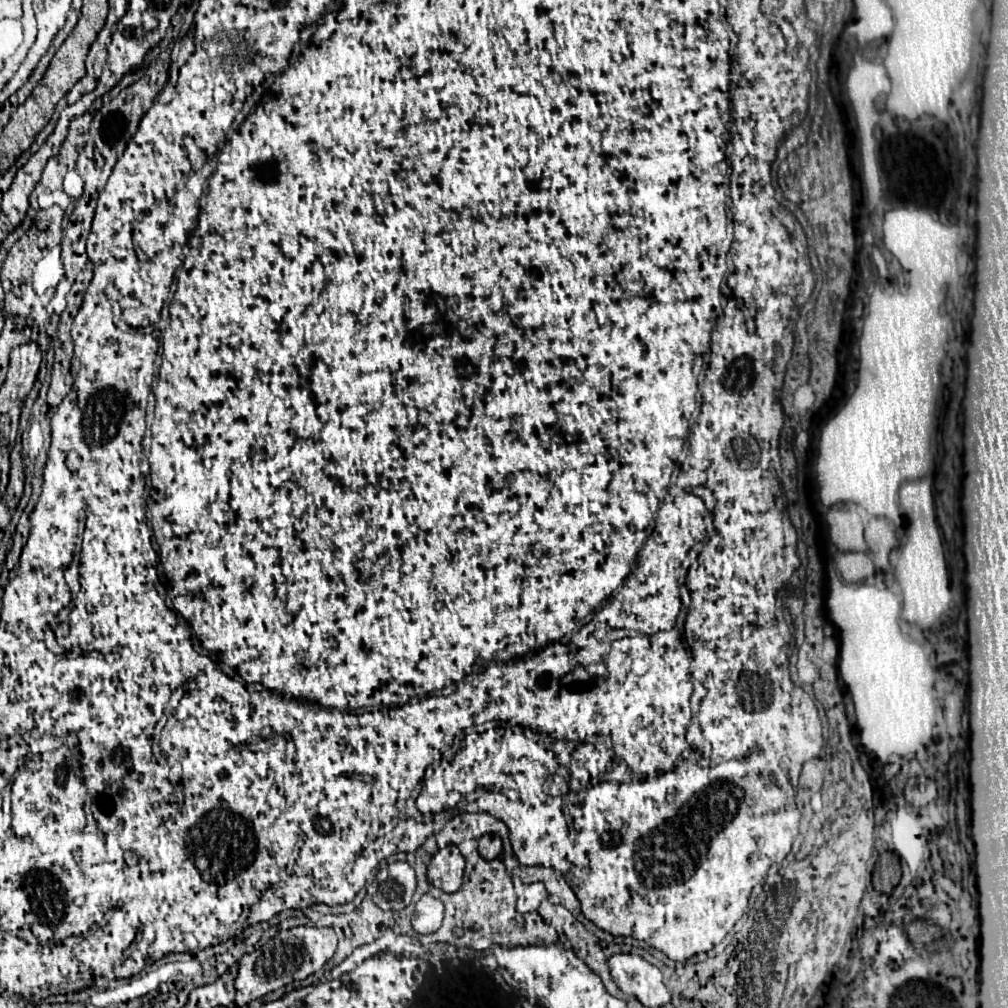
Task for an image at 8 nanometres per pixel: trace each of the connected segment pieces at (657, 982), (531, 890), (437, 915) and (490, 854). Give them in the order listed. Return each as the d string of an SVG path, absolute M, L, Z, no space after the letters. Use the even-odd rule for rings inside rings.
M616 953L608 959L614 983L628 995L634 995L646 1007L662 1007L670 1001L670 993L662 981L658 967L632 953Z
M532 883L526 887L526 891L518 897L518 911L520 913L530 913L534 909L538 909L538 905L548 897L548 891L542 883Z
M430 893L422 895L422 899L416 903L416 911L412 917L412 927L420 935L436 933L444 919L444 905L440 899L434 899Z
M484 835L480 841L478 841L478 853L484 857L484 859L496 859L500 853L502 853L502 841L498 835Z

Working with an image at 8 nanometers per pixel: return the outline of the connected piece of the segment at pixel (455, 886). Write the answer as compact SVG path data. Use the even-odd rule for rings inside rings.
M456 845L440 849L428 865L428 881L446 893L454 893L460 889L462 875L464 875L464 857Z

